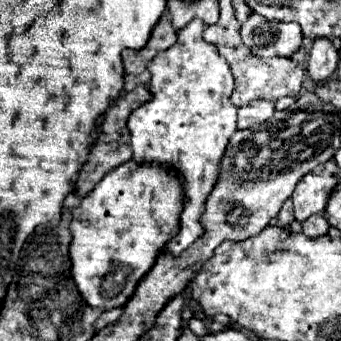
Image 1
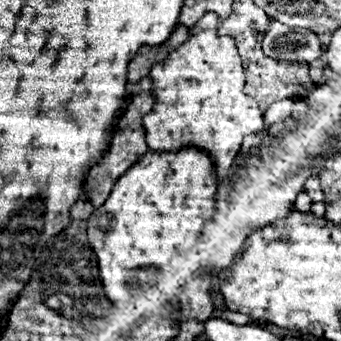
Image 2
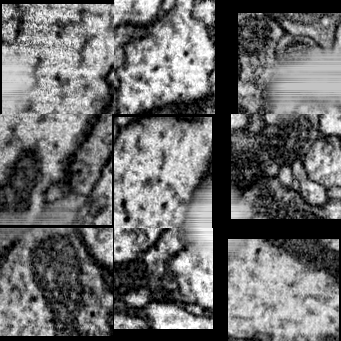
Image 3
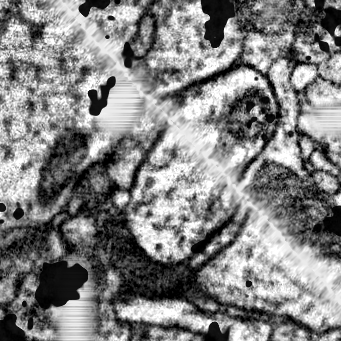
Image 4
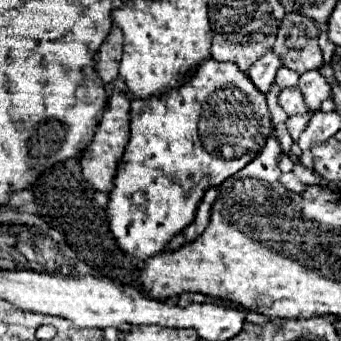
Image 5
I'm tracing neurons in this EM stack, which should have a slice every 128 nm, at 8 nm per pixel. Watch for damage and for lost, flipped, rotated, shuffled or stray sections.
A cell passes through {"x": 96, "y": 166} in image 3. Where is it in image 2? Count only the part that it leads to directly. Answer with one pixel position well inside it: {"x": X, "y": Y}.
{"x": 129, "y": 146}

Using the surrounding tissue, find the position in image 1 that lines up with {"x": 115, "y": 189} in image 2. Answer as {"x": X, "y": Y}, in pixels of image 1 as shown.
{"x": 100, "y": 182}

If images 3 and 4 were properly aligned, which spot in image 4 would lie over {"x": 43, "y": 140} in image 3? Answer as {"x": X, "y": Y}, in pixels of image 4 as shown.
{"x": 76, "y": 139}

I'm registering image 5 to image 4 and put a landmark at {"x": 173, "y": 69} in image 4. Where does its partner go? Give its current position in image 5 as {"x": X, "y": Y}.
{"x": 151, "y": 81}

